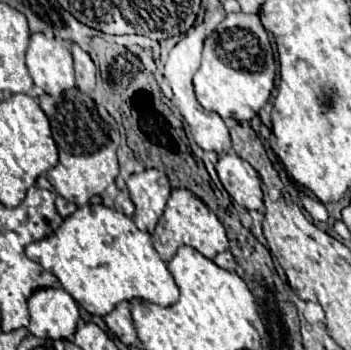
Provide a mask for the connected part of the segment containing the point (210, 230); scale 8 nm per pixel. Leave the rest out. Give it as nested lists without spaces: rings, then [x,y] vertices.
[[[172,189],[172,195],[170,195],[168,205],[166,205],[166,211],[160,218],[154,235],[150,235],[150,237],[152,237],[152,247],[156,249],[160,259],[166,263],[166,267],[167,262],[176,253],[176,249],[182,247],[182,245],[194,247],[196,251],[200,251],[208,259],[214,259],[218,253],[228,249],[228,237],[224,225],[218,221],[214,211],[208,209],[204,205],[204,201],[198,199],[188,189]]]

